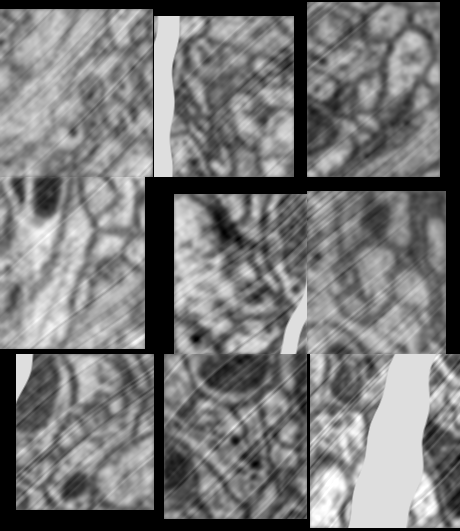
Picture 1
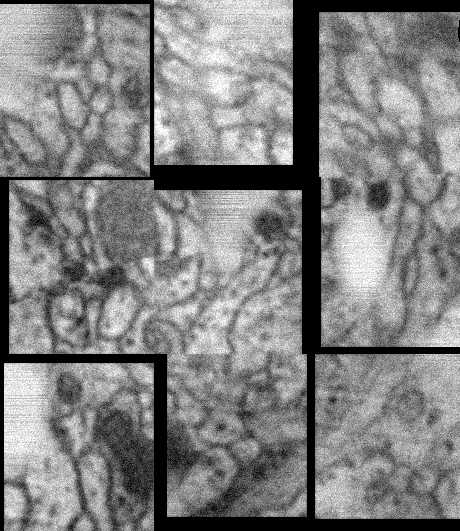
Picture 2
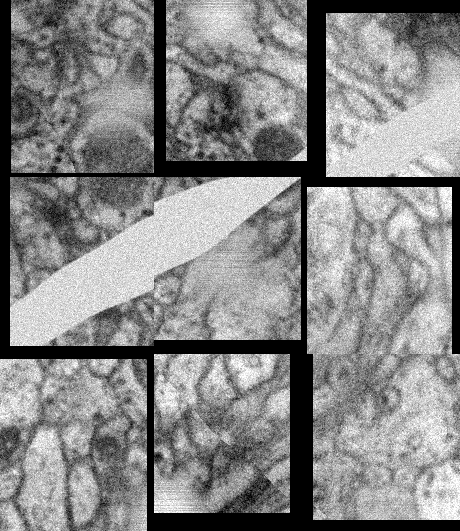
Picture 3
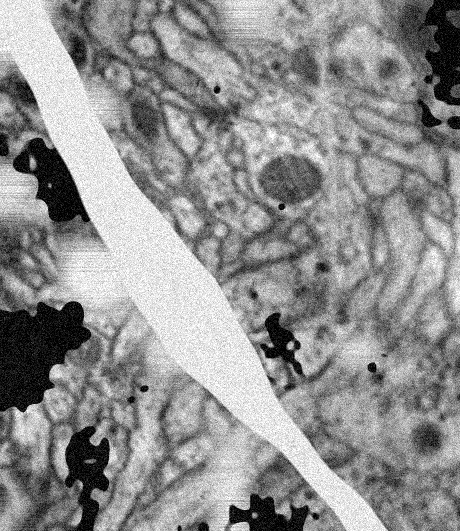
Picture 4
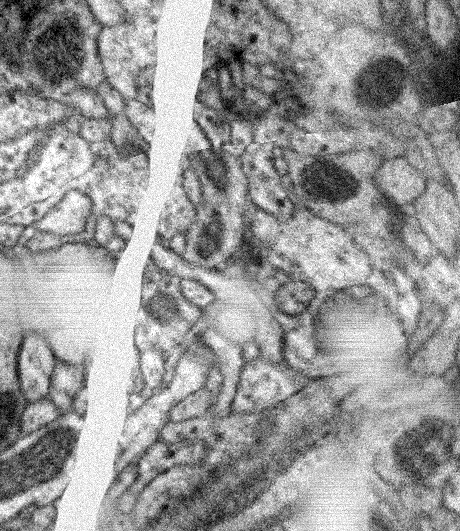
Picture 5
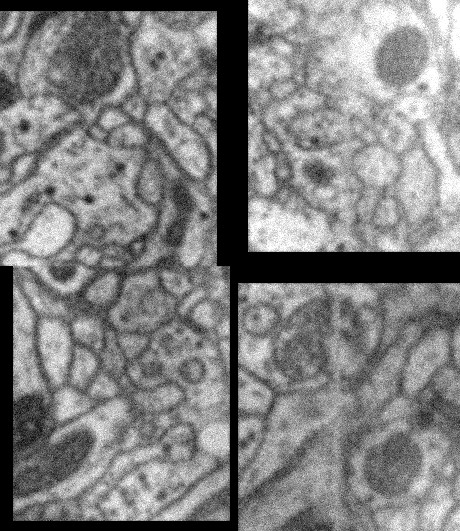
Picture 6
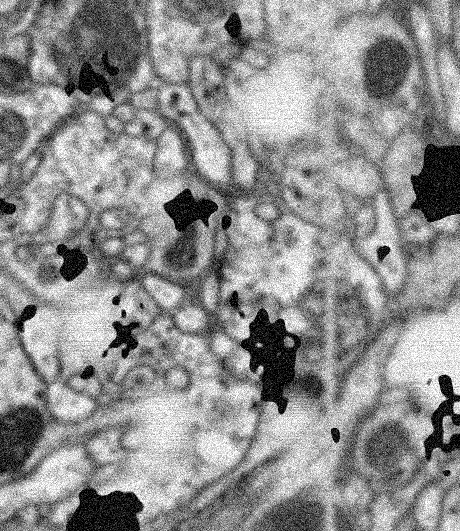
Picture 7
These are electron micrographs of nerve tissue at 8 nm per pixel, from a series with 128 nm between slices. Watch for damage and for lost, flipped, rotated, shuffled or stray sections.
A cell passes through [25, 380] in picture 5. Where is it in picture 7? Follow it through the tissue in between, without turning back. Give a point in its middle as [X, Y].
[40, 330]

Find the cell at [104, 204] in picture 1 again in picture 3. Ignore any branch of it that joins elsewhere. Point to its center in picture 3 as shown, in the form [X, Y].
[379, 202]

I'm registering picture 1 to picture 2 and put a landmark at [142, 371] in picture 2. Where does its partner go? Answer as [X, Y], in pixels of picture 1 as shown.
[450, 368]

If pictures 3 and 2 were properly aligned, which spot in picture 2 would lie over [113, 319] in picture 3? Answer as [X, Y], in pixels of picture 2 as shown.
[104, 287]

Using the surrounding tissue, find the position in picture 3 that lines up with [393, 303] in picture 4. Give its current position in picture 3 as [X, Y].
[381, 322]

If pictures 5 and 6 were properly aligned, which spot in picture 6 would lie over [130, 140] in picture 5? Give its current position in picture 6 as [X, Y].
[151, 147]

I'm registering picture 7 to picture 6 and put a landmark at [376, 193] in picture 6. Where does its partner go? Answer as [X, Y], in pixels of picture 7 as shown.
[358, 207]

